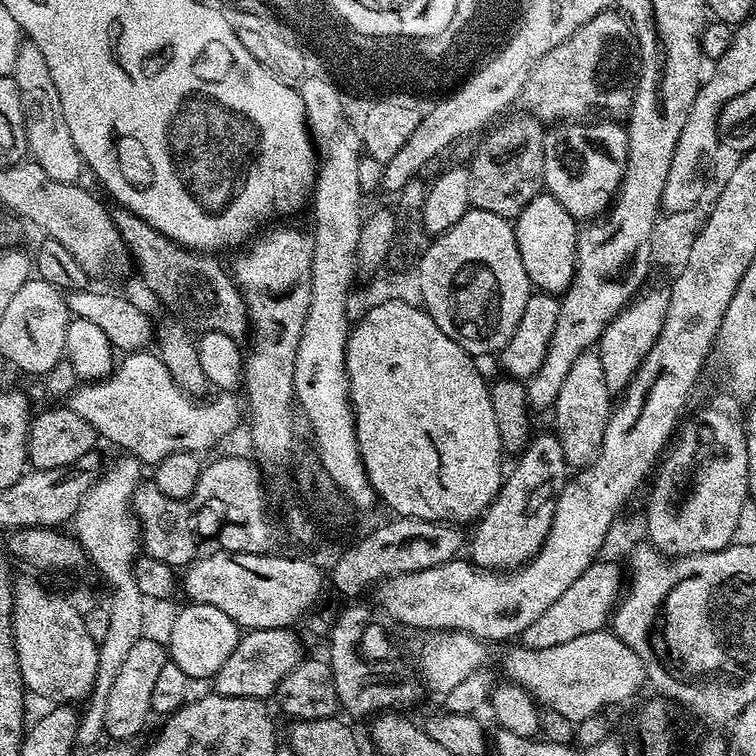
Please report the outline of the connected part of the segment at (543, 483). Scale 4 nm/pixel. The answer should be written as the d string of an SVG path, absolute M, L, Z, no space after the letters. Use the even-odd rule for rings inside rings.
M551 431L533 435L517 460L520 461L513 466L512 477L501 483L500 493L475 525L476 533L473 536L471 533L470 560L478 568L515 570L536 556L546 542L546 534L550 534L556 500L570 479L570 467L560 439Z

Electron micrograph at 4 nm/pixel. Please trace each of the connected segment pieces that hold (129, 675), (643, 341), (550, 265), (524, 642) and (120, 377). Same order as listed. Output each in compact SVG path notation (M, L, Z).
M151 634L140 637L138 642L126 654L122 666L118 669L118 679L110 690L110 698L106 698L106 710L102 713L102 728L108 732L113 741L132 742L136 735L148 724L148 716L153 715L150 706L150 697L154 691L154 685L162 670L170 662L168 650L163 639L155 640Z
M664 286L662 288L650 288L643 294L637 295L631 304L621 310L604 327L604 332L600 335L598 355L602 362L606 385L612 394L623 393L628 383L632 380L632 375L646 358L646 354L650 354L658 334L662 334L662 322L666 322L668 288Z
M541 194L535 196L514 221L518 254L522 254L522 266L530 278L533 289L563 294L570 286L576 269L576 238L578 221L572 217L554 197Z
M593 561L593 564L570 584L569 589L558 598L558 601L554 602L554 606L550 606L537 622L532 622L520 633L518 640L523 647L548 649L584 634L599 632L607 625L621 597L624 577L622 578L619 568L614 563L602 561Z
M152 350L130 352L123 359L104 379L81 383L66 400L67 408L74 410L78 418L86 418L93 430L103 439L105 436L110 443L117 444L121 453L135 456L145 465L155 466L175 452L205 454L204 452L210 451L219 440L226 439L239 426L242 400L236 394L220 394L217 395L220 396L217 400L204 400L208 398L197 398L184 392L178 382L174 382L170 370L159 355Z

